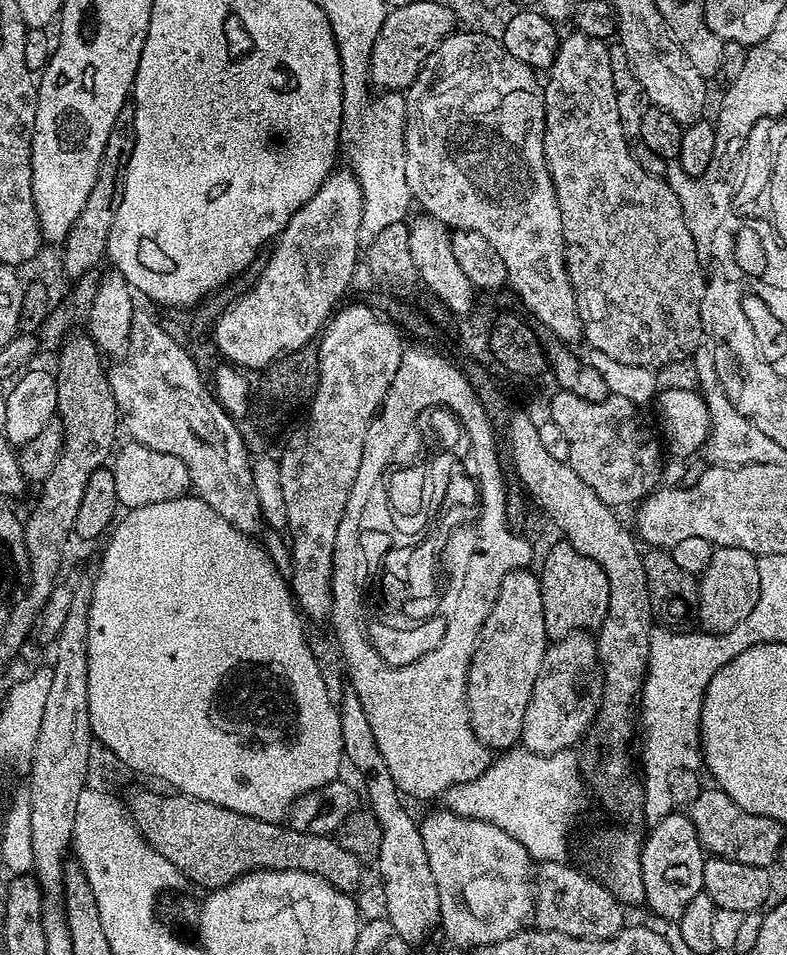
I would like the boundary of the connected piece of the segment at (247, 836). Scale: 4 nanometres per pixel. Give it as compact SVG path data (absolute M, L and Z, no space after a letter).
M136 788L126 799L127 811L140 831L140 837L172 863L185 881L193 880L204 890L225 888L240 876L261 868L318 874L339 892L349 894L355 893L360 884L360 860L342 850L332 836L299 832L284 822L255 820L193 796L168 795L172 796L151 792L148 788Z

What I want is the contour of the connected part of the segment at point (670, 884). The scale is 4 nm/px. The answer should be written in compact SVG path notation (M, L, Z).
M683 811L664 816L652 829L647 829L640 850L644 904L647 911L662 918L679 921L682 910L686 910L690 898L704 891L702 870L705 859L706 853L700 844L698 830Z

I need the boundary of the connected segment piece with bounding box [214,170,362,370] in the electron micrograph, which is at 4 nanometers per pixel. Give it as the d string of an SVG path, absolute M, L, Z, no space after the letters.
M333 170L318 194L290 218L257 285L239 296L217 320L216 351L229 365L263 370L278 357L313 343L341 303L344 291L351 289L356 255L362 252L358 242L362 190L353 172L340 171Z

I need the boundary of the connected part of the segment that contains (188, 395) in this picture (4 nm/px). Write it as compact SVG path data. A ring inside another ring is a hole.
M137 310L132 319L128 355L113 364L116 365L107 369L108 381L123 431L125 428L135 443L150 446L150 450L162 450L182 458L182 462L186 462L186 470L190 470L191 491L204 500L210 510L222 514L230 526L249 538L255 537L255 532L262 528L262 517L258 490L254 490L252 460L244 445L241 429L237 421L225 412L209 385L204 385L205 377L191 360L187 347L181 341L179 344L170 333L164 332L163 326L151 320L144 310Z

